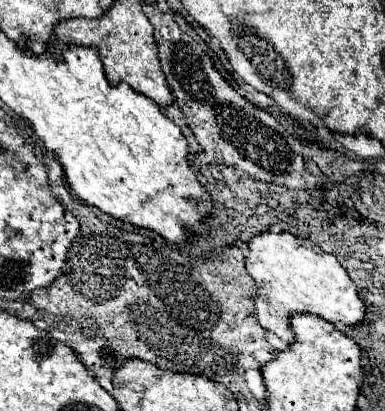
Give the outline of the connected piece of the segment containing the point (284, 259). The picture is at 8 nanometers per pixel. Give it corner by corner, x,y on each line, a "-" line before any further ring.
269,231
255,235
249,241
245,265
259,287
255,297
257,321
289,345
293,341
291,317
295,313
319,315
343,329
363,323
365,303
359,297
355,283
331,253
325,253
309,239
301,239
291,233
275,235

